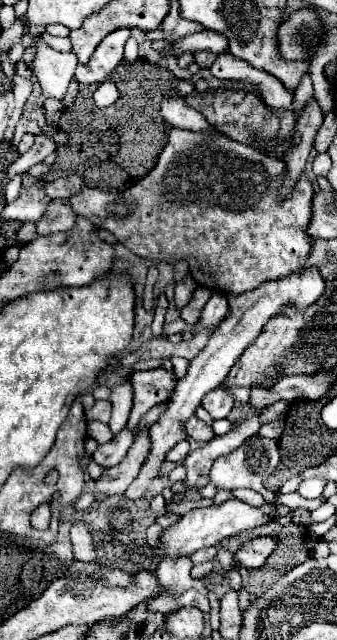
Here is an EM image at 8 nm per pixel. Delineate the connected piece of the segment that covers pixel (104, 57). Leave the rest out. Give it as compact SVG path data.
M118 28L110 32L94 50L88 64L78 64L74 78L82 84L98 84L108 78L108 74L118 66L122 60L124 44L130 36L128 28Z

